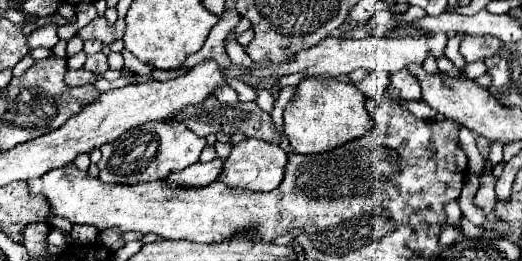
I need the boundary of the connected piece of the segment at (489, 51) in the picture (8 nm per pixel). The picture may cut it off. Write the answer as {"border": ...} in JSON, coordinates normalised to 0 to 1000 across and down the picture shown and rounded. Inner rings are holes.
{"border":[[[891,130],[883,153],[883,176],[879,176],[879,199],[895,238],[914,238],[914,230],[948,215],[960,184],[964,184],[964,161],[956,146]]]}

